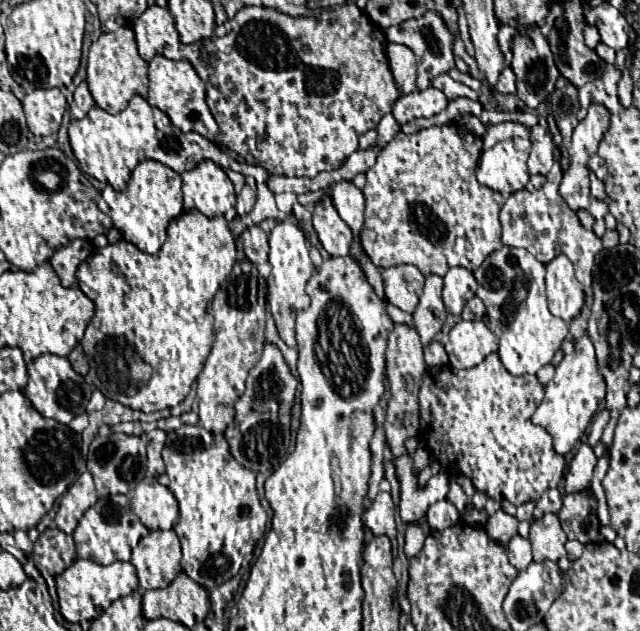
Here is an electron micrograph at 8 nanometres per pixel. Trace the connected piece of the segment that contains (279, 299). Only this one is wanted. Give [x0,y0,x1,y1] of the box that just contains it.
[268,221,314,347]

